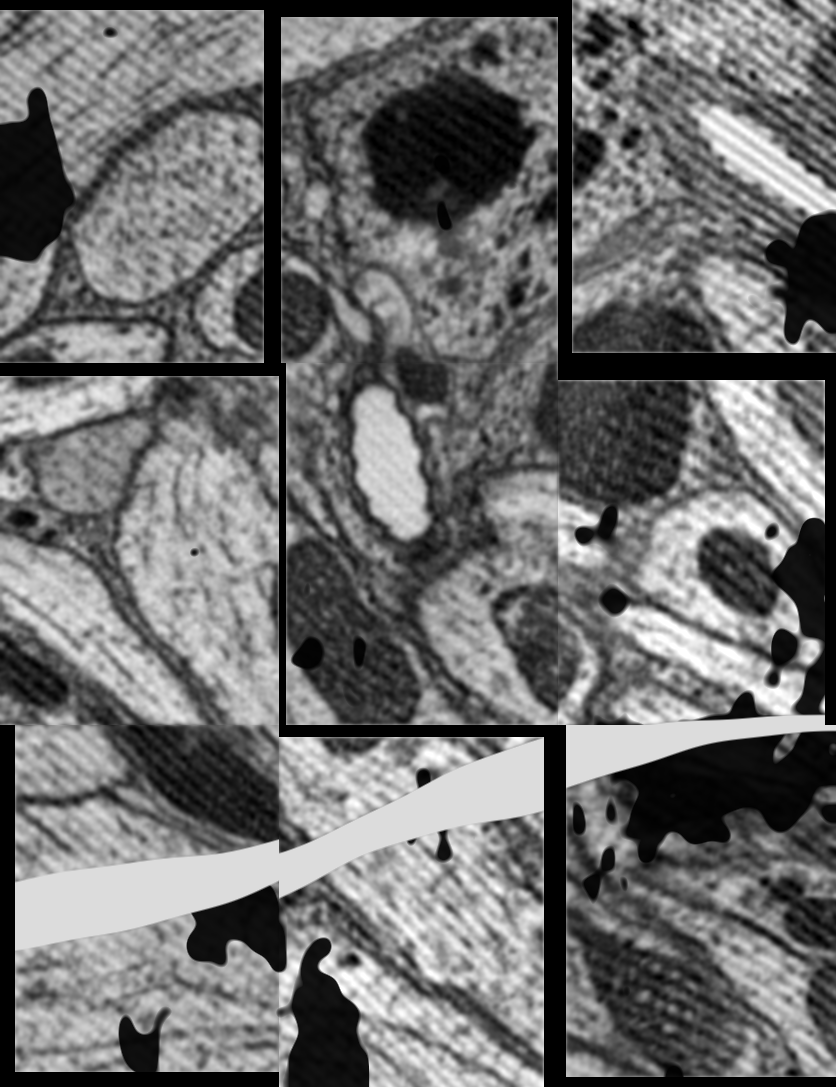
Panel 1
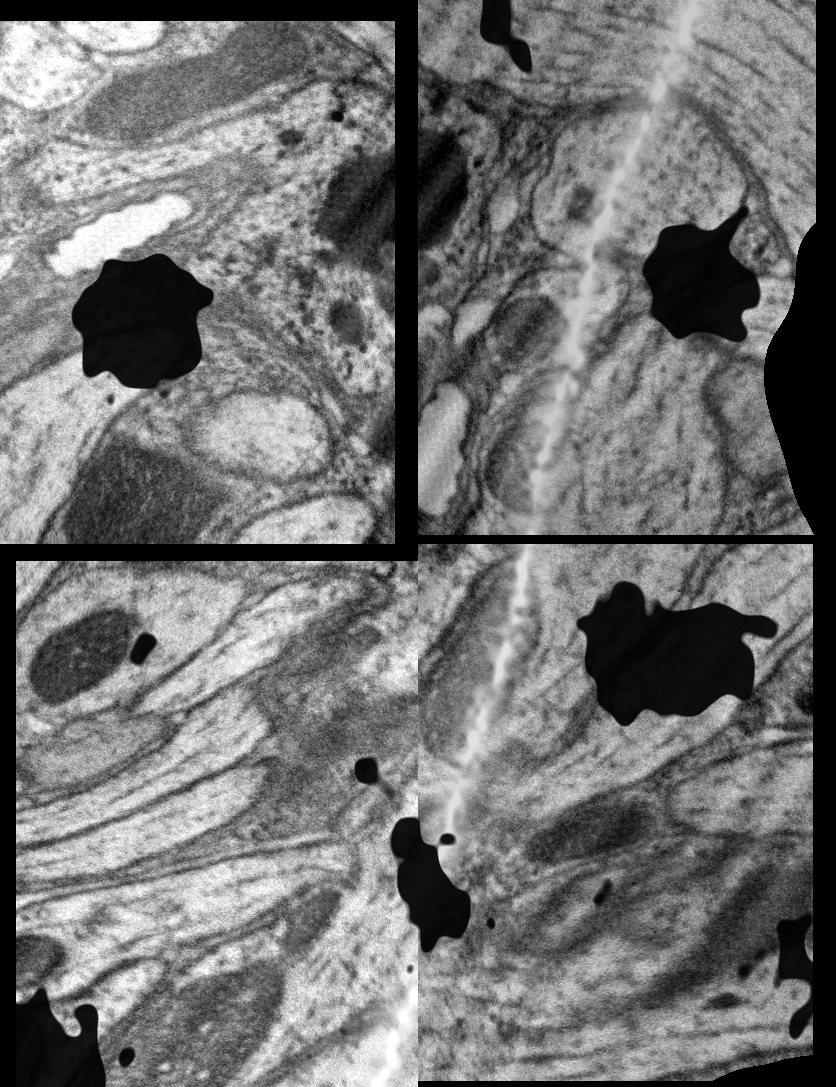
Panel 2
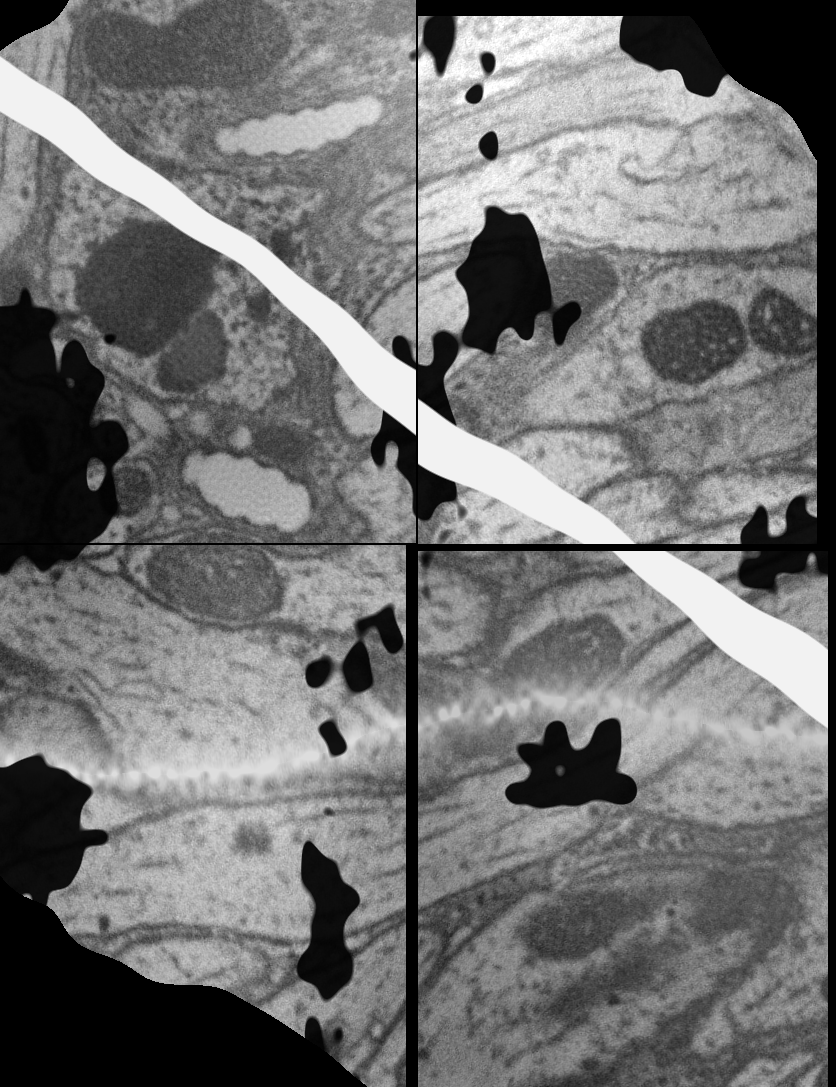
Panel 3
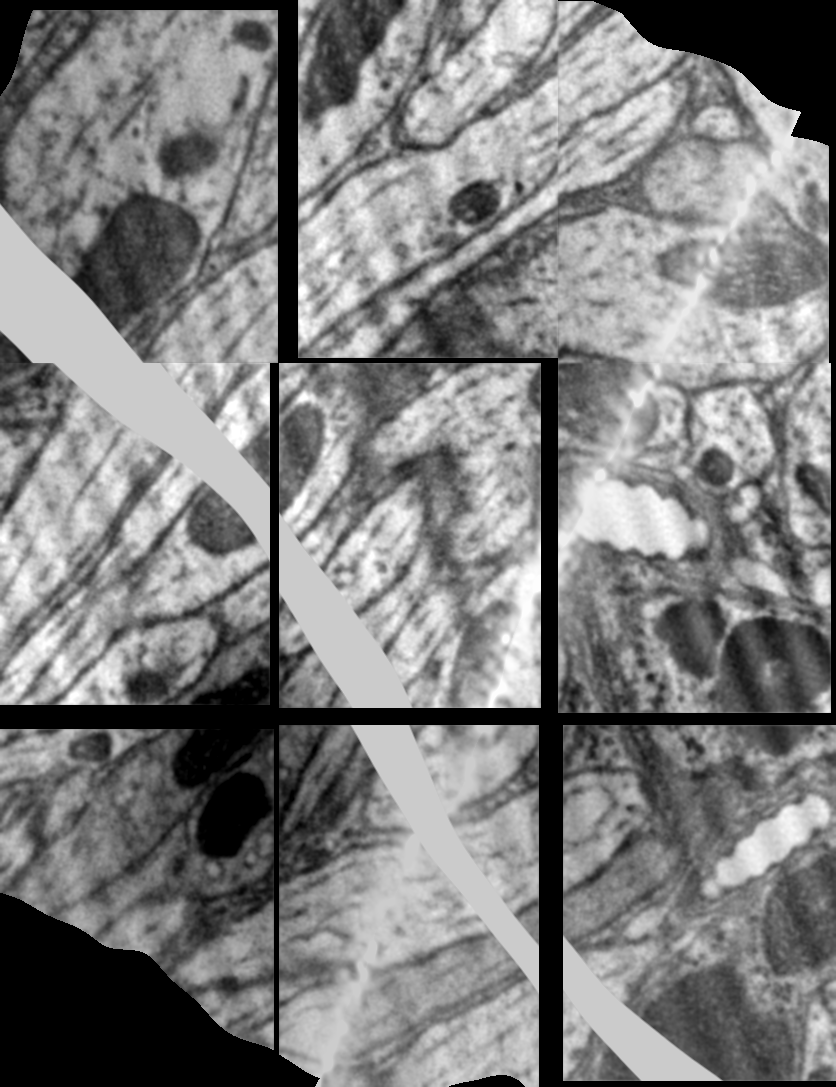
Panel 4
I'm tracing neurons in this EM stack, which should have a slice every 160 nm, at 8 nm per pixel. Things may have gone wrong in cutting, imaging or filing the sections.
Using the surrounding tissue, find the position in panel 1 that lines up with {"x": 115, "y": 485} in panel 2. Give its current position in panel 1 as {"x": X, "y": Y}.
{"x": 660, "y": 419}

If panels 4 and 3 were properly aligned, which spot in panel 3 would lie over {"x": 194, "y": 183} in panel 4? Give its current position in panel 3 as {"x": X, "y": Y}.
{"x": 482, "y": 973}

